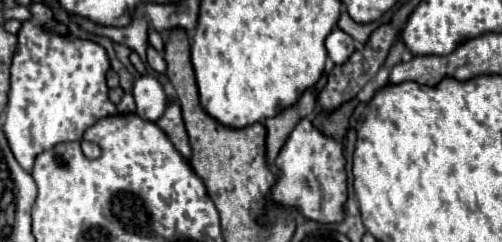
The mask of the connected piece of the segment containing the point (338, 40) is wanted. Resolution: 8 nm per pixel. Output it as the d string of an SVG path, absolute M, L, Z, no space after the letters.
M335 27L325 41L325 47L327 47L327 53L329 53L331 61L335 65L343 65L351 57L351 53L355 51L355 41L345 31Z

